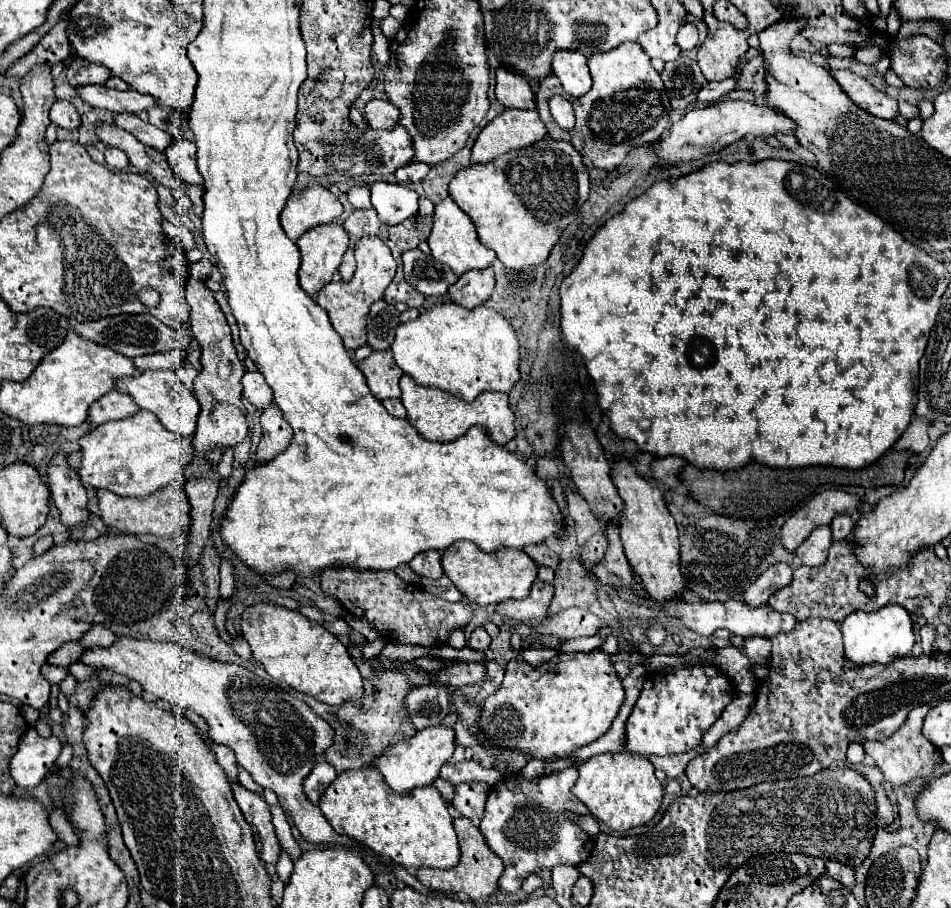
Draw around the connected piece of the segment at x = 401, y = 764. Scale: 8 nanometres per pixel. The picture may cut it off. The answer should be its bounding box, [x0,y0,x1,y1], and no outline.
[371,725,455,793]

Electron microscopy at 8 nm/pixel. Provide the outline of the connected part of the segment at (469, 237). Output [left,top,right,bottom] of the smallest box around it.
[427,197,495,277]

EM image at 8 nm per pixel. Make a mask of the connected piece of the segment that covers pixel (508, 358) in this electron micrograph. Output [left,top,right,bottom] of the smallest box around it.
[389,303,519,403]

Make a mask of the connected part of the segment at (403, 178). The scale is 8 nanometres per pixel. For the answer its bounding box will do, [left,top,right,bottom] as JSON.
[395,161,431,183]

